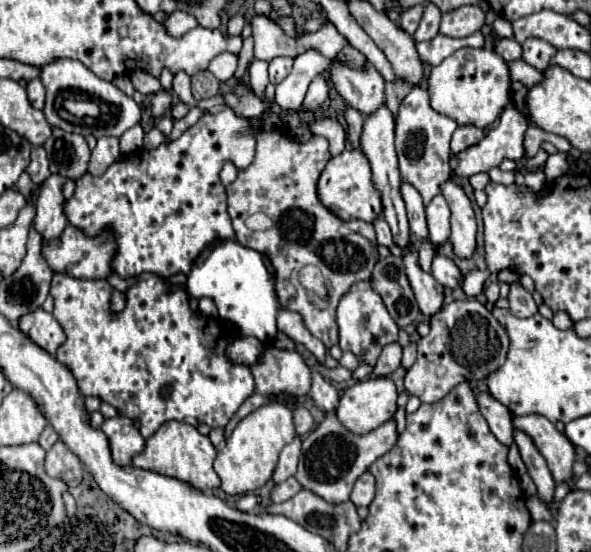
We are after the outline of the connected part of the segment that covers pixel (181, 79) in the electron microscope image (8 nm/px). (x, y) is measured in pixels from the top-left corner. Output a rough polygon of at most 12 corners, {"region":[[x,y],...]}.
{"region":[[183,71],[173,77],[173,93],[185,105],[195,107],[189,75]]}

